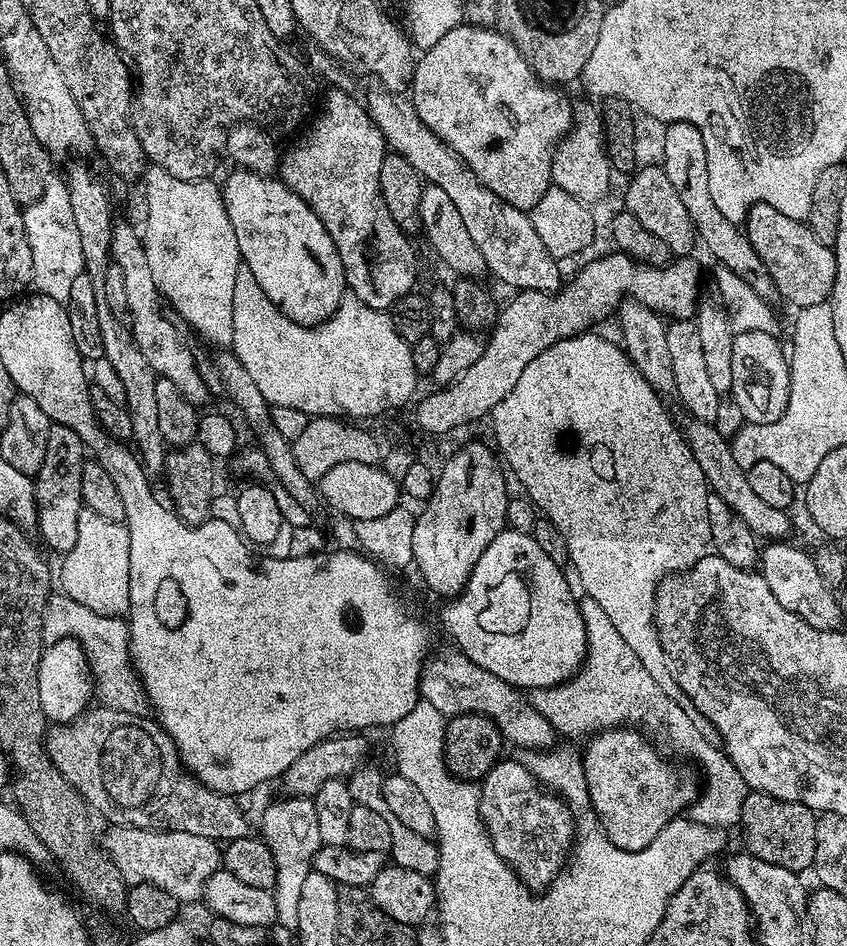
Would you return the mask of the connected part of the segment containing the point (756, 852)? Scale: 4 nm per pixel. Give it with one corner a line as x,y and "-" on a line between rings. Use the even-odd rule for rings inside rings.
749,791
738,823
739,830
744,831
743,847
754,858
762,858
762,862
803,873
803,868
811,869
816,863
816,817
817,813
798,802
786,802
765,792

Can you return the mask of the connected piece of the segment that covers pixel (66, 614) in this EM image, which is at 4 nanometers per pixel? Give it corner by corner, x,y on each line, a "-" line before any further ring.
53,594
44,608
45,641
76,640
88,660
88,670
94,681
94,692
99,703
106,708
122,710
126,714
148,716
150,705
144,683
136,675
132,662
132,634
123,616
94,614
87,606
74,602
74,598

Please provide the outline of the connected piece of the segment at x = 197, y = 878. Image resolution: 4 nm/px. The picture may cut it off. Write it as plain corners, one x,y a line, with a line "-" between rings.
112,826
109,832
102,836
102,847
108,853
109,859
114,862
122,874
125,885
153,884
162,886
166,894
174,894
174,898
181,905
188,906
195,900
199,901
204,895
204,887
210,874
221,871
222,848
219,843
210,838
198,838
198,834
182,834
181,832
160,832
157,828
122,828

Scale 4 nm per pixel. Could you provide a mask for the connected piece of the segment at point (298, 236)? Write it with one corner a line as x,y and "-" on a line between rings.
232,170
228,181
222,184
222,191
230,226
234,226
234,238
238,238
243,267
248,268
250,274
254,274
266,298
270,298
270,302
274,302
274,306
278,306
278,310
286,314
286,318
302,326
313,328
331,318
338,310
340,299
346,291
344,267
342,258
330,234
326,234
326,226
322,226
318,214
314,214
314,210
310,210
310,206
306,206
306,202
302,202
302,198
291,192
280,179
272,176

